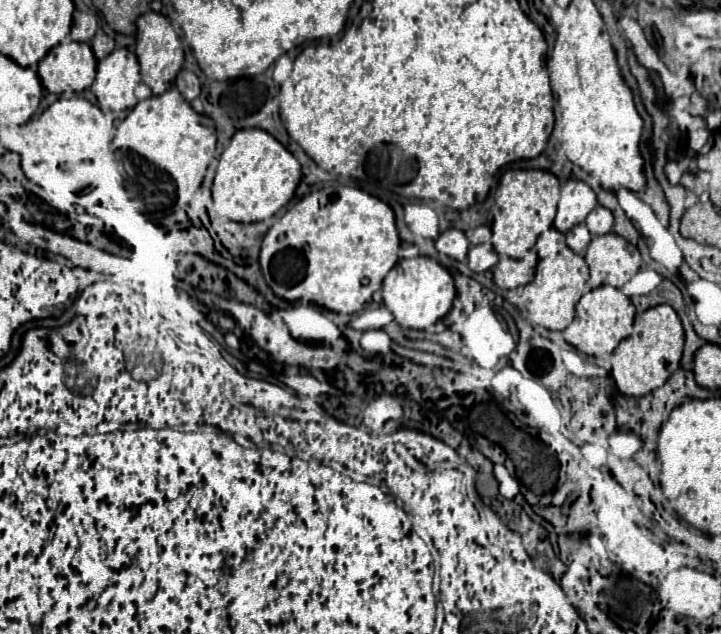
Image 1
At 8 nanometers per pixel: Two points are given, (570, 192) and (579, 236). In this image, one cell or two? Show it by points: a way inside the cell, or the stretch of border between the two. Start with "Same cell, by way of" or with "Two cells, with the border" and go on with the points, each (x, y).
Two cells, with the border (564, 233), (567, 230), (573, 229), (573, 226), (584, 223)

